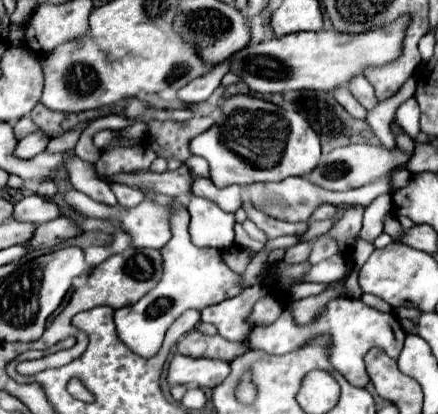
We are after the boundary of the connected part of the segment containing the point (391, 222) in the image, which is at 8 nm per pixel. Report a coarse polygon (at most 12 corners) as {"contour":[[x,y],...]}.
{"contour":[[393,214],[385,216],[383,230],[397,240],[403,232]]}

